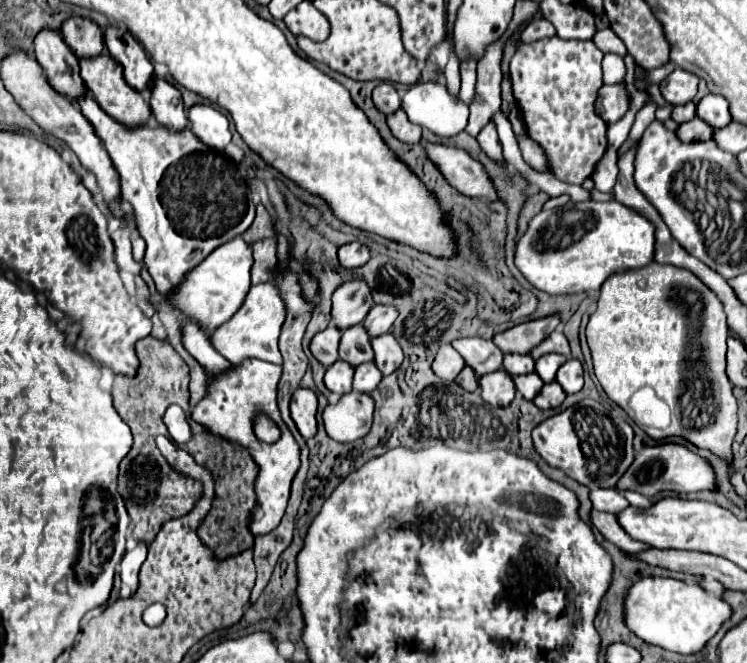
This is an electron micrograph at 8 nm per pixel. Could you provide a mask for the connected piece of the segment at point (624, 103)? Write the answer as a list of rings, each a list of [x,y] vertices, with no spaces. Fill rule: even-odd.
[[[616,83],[616,85],[602,85],[600,95],[598,95],[598,115],[606,123],[616,123],[622,119],[628,109],[630,109],[630,93],[626,89],[626,83]]]

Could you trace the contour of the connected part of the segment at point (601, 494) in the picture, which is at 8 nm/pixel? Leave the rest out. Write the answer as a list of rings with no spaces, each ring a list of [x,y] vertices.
[[[594,489],[590,491],[590,501],[596,511],[606,511],[614,515],[618,515],[630,505],[618,489]]]

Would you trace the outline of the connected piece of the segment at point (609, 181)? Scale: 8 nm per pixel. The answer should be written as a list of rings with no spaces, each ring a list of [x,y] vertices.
[[[608,147],[604,157],[602,157],[602,165],[596,167],[596,171],[592,173],[592,181],[596,183],[594,187],[600,189],[600,191],[606,191],[610,193],[614,183],[616,183],[616,175],[618,175],[618,167],[616,167],[616,159],[618,159],[618,153],[616,149]]]

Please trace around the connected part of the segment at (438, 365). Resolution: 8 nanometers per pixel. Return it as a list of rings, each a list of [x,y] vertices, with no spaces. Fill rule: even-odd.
[[[442,345],[434,363],[432,363],[432,369],[440,379],[454,381],[464,365],[466,365],[464,359],[460,359],[460,355],[454,351],[452,345]]]

